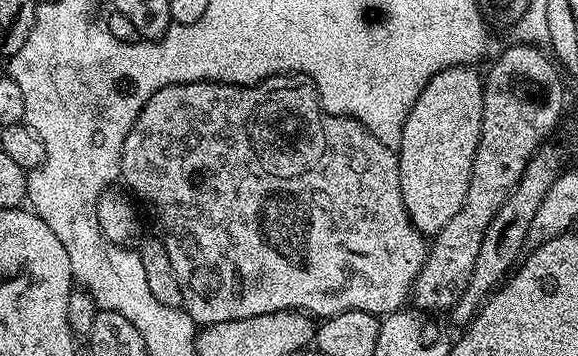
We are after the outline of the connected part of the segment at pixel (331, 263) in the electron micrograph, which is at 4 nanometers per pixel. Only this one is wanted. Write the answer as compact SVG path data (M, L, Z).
M280 73L273 77L264 78L257 85L226 85L222 81L193 81L183 85L169 85L160 91L156 91L152 95L152 99L148 99L148 103L144 103L140 115L134 121L132 131L128 131L128 135L124 139L120 177L123 182L126 180L125 188L142 205L143 203L151 205L154 208L155 215L162 220L162 225L166 228L164 240L168 251L168 259L172 259L172 271L176 271L176 283L180 283L181 308L185 309L186 314L191 317L195 326L198 327L215 325L216 323L228 323L232 319L252 319L256 315L268 315L276 311L284 311L285 309L297 309L310 314L315 319L325 319L332 315L340 315L344 311L368 311L379 315L397 313L405 306L402 305L405 301L409 302L411 300L414 284L426 262L428 252L427 238L411 221L410 213L404 207L404 199L400 195L400 167L398 166L397 152L384 147L384 143L380 143L380 139L376 139L376 135L372 135L372 131L364 128L359 121L354 121L350 117L332 115L327 111L322 106L321 101L318 100L318 92L315 91L313 83L302 73Z

